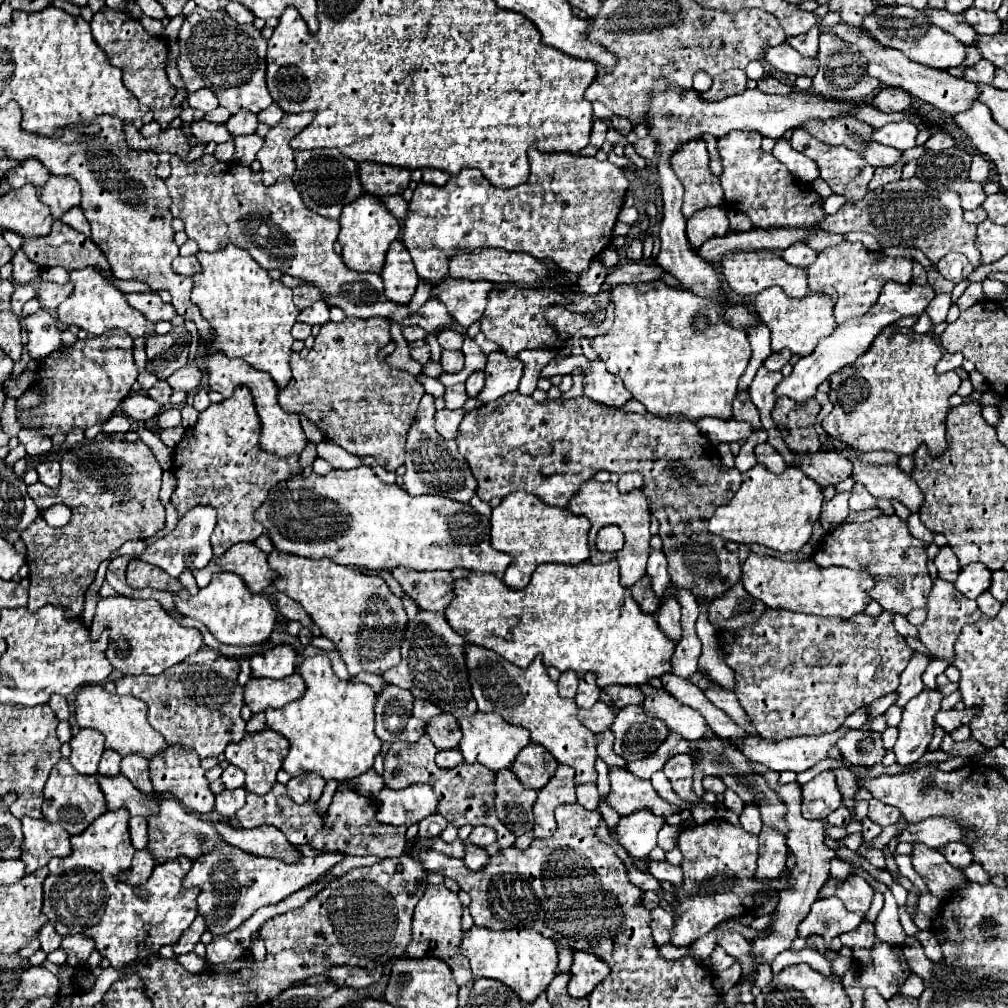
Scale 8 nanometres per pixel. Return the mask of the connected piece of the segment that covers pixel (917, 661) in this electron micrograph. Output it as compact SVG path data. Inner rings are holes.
M914 652L912 654L912 660L908 662L908 668L902 672L902 680L900 680L900 686L898 686L898 706L904 706L910 698L914 698L916 694L920 694L920 690L924 688L922 684L922 674L924 670L928 668L928 664L932 662L932 658L928 654L922 654L922 652Z

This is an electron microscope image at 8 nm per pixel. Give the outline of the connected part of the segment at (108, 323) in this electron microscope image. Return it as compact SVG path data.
M92 266L82 268L82 270L72 270L70 272L70 282L74 284L74 292L56 308L58 320L64 326L78 326L82 330L86 330L88 334L100 336L104 332L108 332L110 328L122 328L126 330L132 338L148 338L154 336L154 322L146 320L140 312L136 312L136 308L132 308L124 294L120 290L116 290L104 276L100 276Z

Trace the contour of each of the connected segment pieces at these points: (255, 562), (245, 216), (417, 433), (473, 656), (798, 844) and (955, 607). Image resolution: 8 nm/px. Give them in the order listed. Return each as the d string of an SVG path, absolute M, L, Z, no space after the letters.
M244 542L234 544L224 554L224 558L212 560L208 566L204 566L192 574L196 578L196 584L200 588L204 588L210 582L210 576L216 572L238 574L252 592L262 592L276 578L276 572L272 572L270 566L266 564L266 554L260 548L256 548L254 544L244 544Z
M204 154L190 164L178 156L172 156L170 166L172 166L172 174L166 178L166 186L172 198L172 208L170 208L172 216L184 220L186 234L198 242L200 250L214 252L230 240L232 244L248 250L250 256L264 270L276 268L290 276L298 276L308 282L314 282L324 292L324 296L328 296L328 304L340 306L346 312L346 316L388 318L394 310L404 308L402 304L392 304L392 300L382 300L382 280L378 280L378 274L362 274L350 270L344 264L342 256L334 252L334 242L338 238L338 220L328 220L324 216L316 216L314 212L308 212L290 178L280 178L274 186L264 186L260 180L260 172L254 172L234 162L224 164L210 154Z
M426 394L420 400L416 418L408 430L408 442L406 442L406 474L404 474L404 488L410 496L422 496L422 494L438 494L446 496L458 502L468 502L474 496L476 480L466 464L466 460L460 456L456 442L444 440L436 428L434 428L434 396Z
M466 642L464 656L468 682L480 712L498 712L506 722L524 726L530 732L532 742L544 746L558 762L570 764L576 770L576 784L596 782L596 738L578 722L576 702L560 698L556 682L550 680L540 656L536 656L526 670L504 660L500 654L470 642Z
M752 764L752 768L756 768L756 772L760 772L760 776L764 776L768 780L768 786L784 800L784 806L788 808L788 812L784 814L784 822L788 824L786 846L788 846L788 850L796 858L796 866L790 872L790 888L780 892L780 902L778 902L774 920L768 926L770 934L766 934L764 938L756 938L752 942L752 954L754 954L756 962L760 962L760 958L766 960L766 962L772 962L774 956L778 956L780 952L788 950L790 942L798 936L796 928L808 916L810 906L816 902L822 884L828 880L828 876L830 876L828 874L828 862L830 862L830 858L836 858L836 854L830 848L824 846L824 828L822 828L822 824L806 820L800 814L800 800L802 800L800 784L796 784L796 782L792 782L792 784L780 784L778 782L778 774L772 772L770 768L764 768L764 764Z
M934 578L934 586L932 586L930 596L928 596L928 618L922 626L918 626L918 638L932 652L932 656L948 660L952 664L954 644L960 636L960 630L964 628L964 624L976 622L980 616L982 616L982 612L976 604L976 600L968 600L966 596L960 596L960 592L956 592L952 582Z

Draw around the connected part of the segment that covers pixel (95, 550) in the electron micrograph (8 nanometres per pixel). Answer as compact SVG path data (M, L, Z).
M98 436L96 440L82 442L80 446L64 452L62 460L62 480L58 488L48 488L40 482L28 486L28 494L36 502L36 506L44 512L46 508L54 504L66 504L72 510L72 518L62 528L52 528L46 524L42 514L20 534L28 552L26 552L26 564L30 568L30 598L28 598L28 610L38 610L44 604L54 606L66 606L66 616L78 618L82 616L84 606L84 592L92 584L98 566L104 560L110 560L112 554L128 540L148 540L164 530L164 506L158 498L160 494L160 480L162 480L162 468L156 462L150 448L142 442L128 442L124 438L116 436Z

